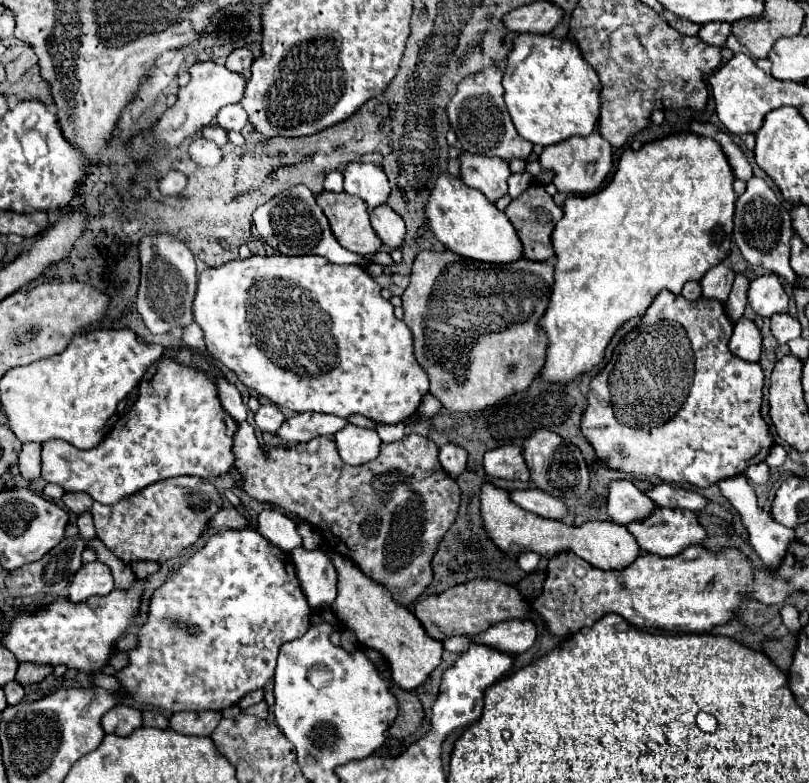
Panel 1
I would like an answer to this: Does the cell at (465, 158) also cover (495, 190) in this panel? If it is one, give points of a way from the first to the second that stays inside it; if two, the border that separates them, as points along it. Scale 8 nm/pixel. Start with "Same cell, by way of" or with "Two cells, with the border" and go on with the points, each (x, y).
Same cell, by way of (486, 170)

